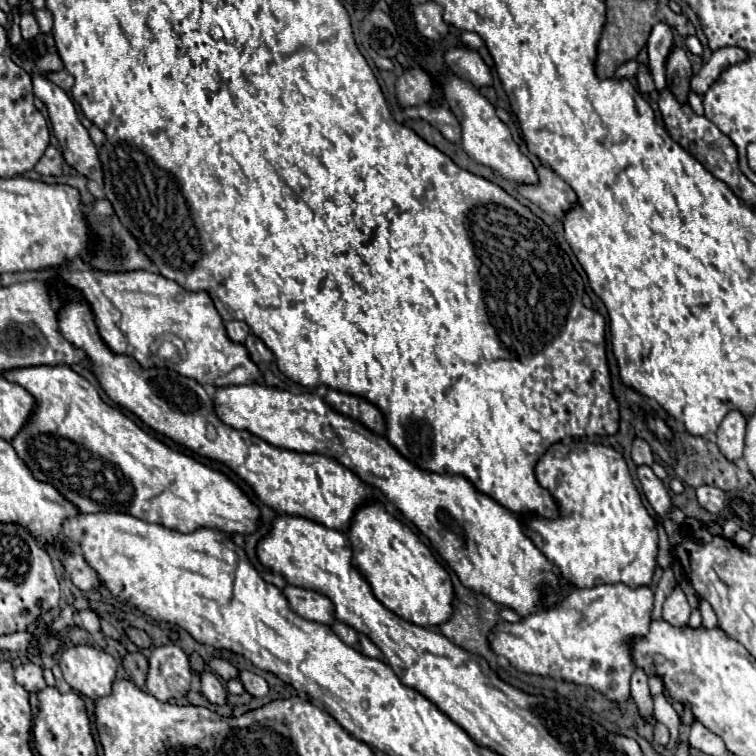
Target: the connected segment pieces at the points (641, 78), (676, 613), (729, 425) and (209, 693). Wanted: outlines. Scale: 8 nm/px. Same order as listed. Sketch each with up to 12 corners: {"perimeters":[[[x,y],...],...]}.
{"perimeters":[[[638,66],[636,82],[642,94],[654,92],[648,66]],[[676,586],[664,600],[662,618],[672,626],[688,626],[690,608]],[[726,414],[716,444],[730,462],[742,456],[746,418]],[[200,674],[202,694],[226,704],[228,692],[214,674]]]}

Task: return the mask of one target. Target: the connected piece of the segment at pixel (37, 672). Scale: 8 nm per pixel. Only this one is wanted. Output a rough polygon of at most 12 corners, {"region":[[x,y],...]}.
{"region":[[22,664],[16,668],[16,682],[28,692],[46,688],[42,666]]}

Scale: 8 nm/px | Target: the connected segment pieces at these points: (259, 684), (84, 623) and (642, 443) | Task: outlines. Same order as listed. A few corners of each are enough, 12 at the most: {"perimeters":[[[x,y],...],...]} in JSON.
{"perimeters":[[[240,672],[240,682],[252,696],[266,696],[268,682],[252,672]],[[92,610],[80,612],[80,626],[88,632],[100,630],[100,618]],[[634,438],[632,460],[636,466],[652,466],[652,452],[646,440]]]}

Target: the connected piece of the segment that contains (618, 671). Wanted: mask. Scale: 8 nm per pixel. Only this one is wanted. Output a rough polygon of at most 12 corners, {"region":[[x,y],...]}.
{"region":[[570,590],[500,622],[494,654],[528,674],[630,698],[654,590]]}

